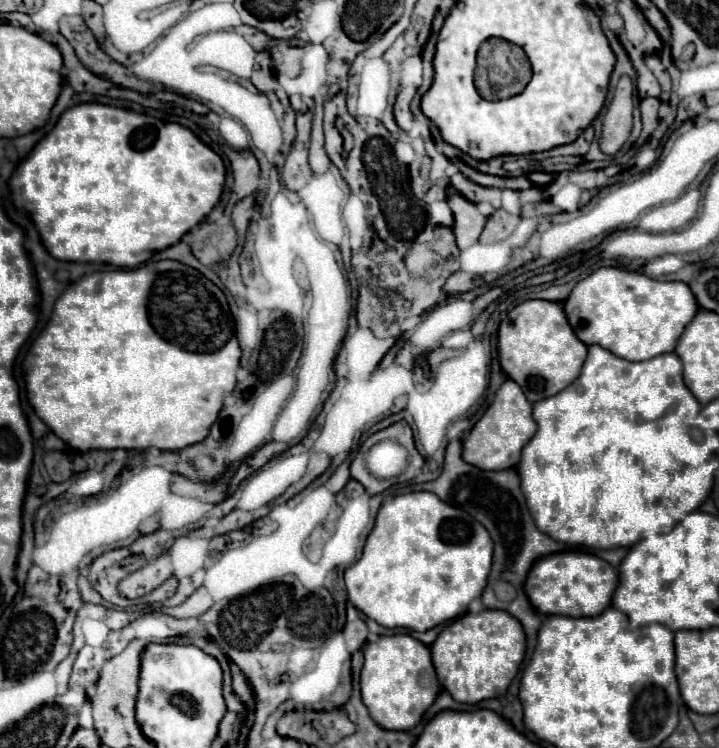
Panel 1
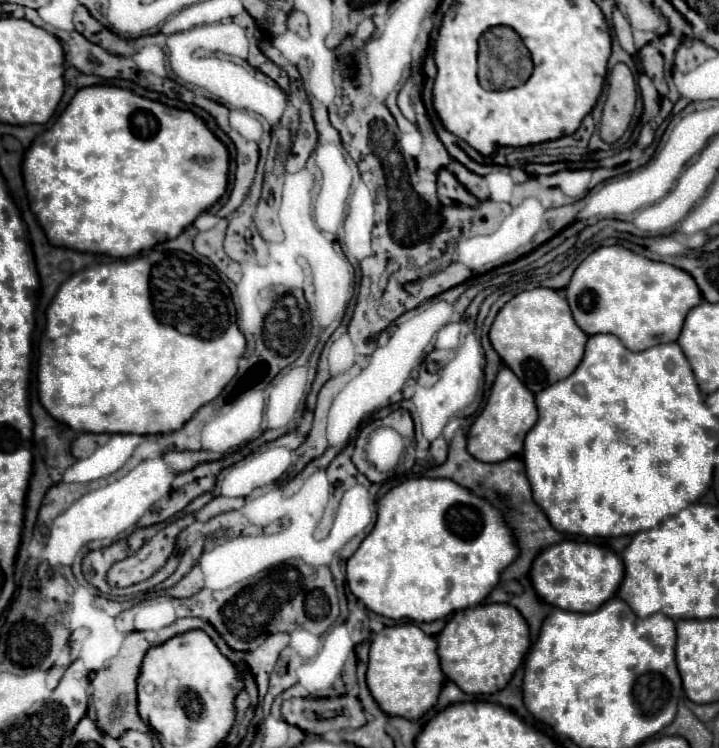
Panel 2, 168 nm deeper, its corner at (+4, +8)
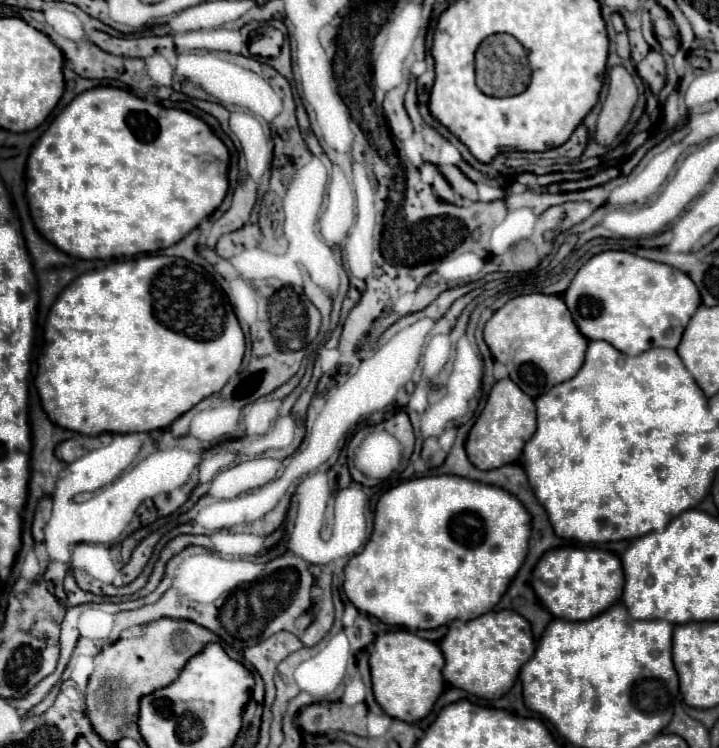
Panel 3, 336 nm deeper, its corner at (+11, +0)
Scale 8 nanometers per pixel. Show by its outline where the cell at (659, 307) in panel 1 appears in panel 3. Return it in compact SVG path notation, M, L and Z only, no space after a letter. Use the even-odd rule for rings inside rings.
M610 250L610 252L600 252L592 256L576 272L574 280L570 282L562 298L584 338L604 340L628 356L638 356L652 348L676 348L680 344L682 332L690 316L700 306L700 294L696 286L682 270L676 270L646 258L638 258L624 250Z

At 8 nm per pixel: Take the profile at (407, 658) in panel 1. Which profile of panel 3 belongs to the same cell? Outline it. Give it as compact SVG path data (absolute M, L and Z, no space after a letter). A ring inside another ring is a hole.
M396 630L376 636L370 652L370 672L372 672L372 692L380 708L398 720L418 722L422 720L438 700L444 690L442 668L444 656L436 642L424 640L412 632Z

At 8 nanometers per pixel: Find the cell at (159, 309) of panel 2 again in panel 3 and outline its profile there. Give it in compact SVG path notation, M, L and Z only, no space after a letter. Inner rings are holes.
M139 256L130 260L119 260L102 270L92 270L92 272L82 274L82 278L78 278L76 284L72 284L70 288L62 292L60 300L52 308L50 322L46 324L46 330L44 330L44 340L46 342L44 342L42 358L38 360L36 382L40 388L48 418L54 424L60 424L62 428L68 428L86 436L98 436L104 432L114 432L114 434L154 432L154 430L168 428L174 420L178 420L198 402L220 392L224 384L228 382L228 378L240 370L242 356L244 356L244 334L240 330L240 324L220 284L202 266L192 264L184 258L170 258L170 256Z

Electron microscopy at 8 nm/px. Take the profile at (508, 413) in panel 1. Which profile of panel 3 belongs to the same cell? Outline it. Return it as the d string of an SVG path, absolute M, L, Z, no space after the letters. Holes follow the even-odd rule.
M502 378L492 386L486 406L468 434L468 440L466 440L468 458L480 470L492 470L504 464L518 462L522 454L522 446L530 440L534 430L536 430L534 400L524 392L520 392L520 388L512 384L510 378Z

